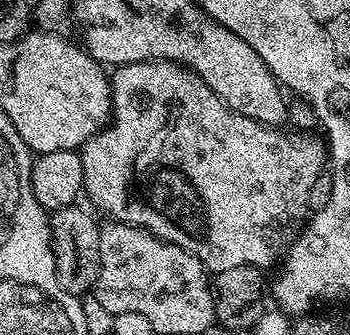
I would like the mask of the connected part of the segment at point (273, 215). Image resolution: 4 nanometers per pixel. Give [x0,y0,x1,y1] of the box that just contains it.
[80,59,327,273]

